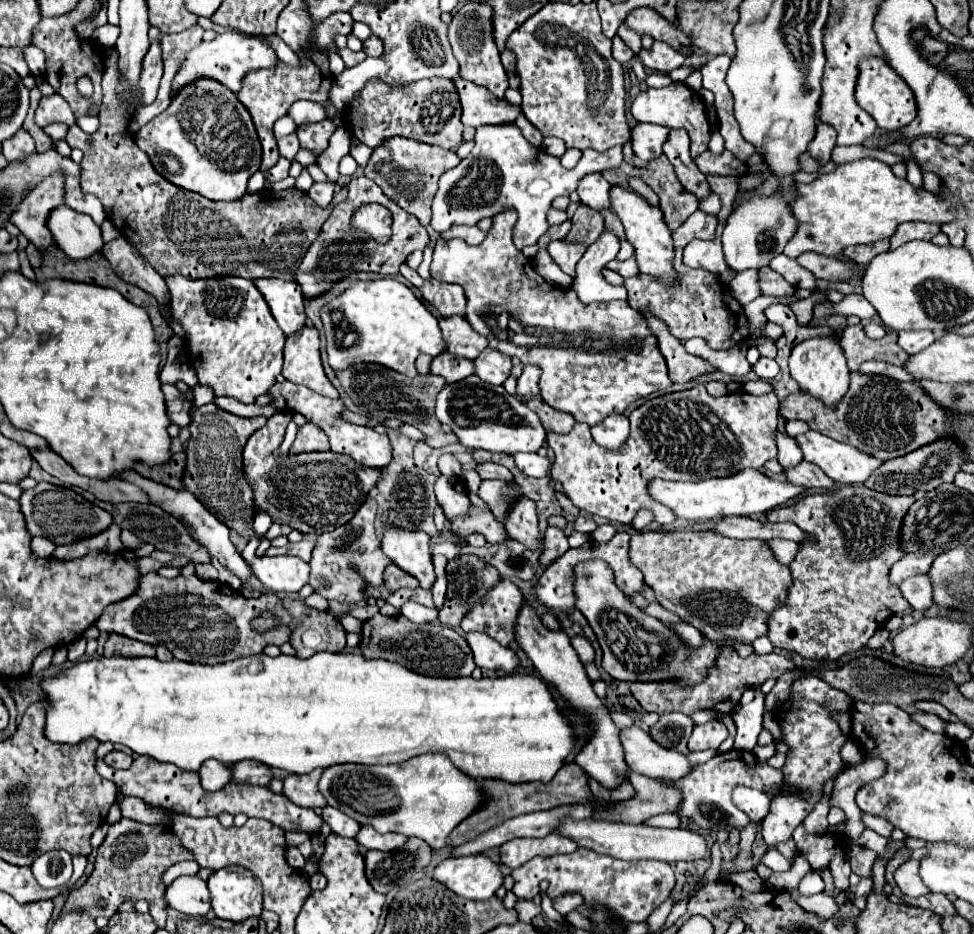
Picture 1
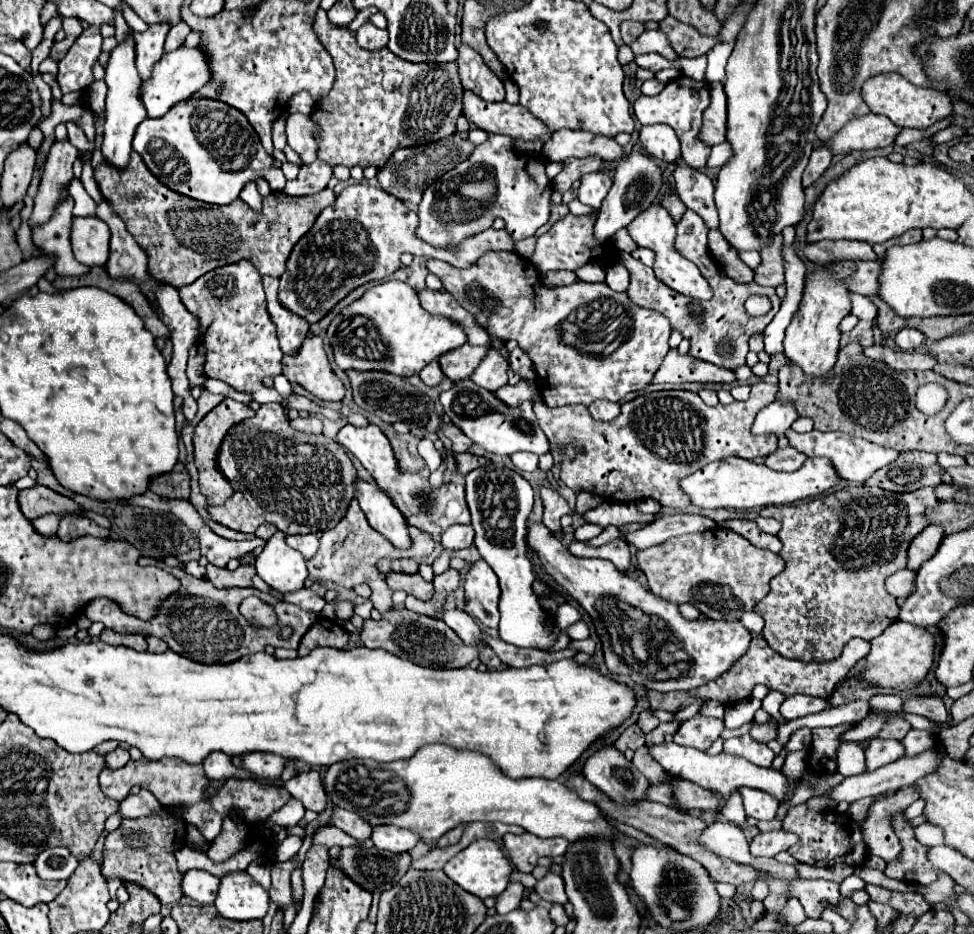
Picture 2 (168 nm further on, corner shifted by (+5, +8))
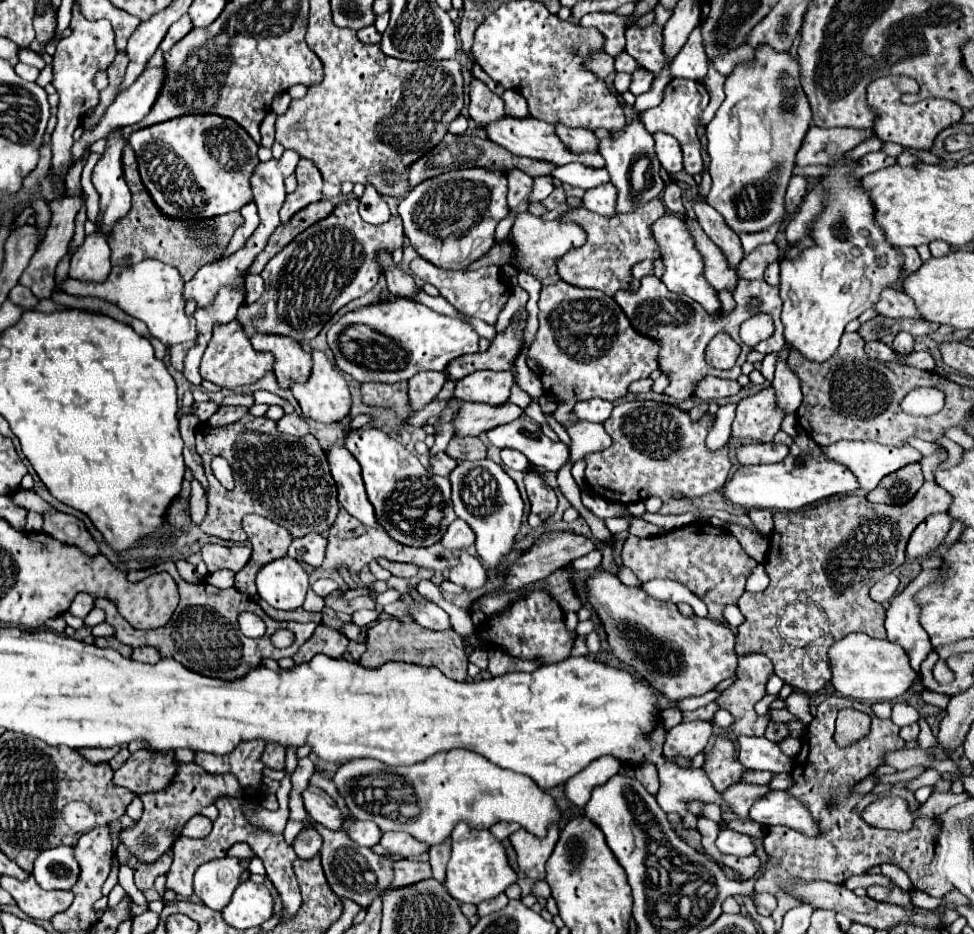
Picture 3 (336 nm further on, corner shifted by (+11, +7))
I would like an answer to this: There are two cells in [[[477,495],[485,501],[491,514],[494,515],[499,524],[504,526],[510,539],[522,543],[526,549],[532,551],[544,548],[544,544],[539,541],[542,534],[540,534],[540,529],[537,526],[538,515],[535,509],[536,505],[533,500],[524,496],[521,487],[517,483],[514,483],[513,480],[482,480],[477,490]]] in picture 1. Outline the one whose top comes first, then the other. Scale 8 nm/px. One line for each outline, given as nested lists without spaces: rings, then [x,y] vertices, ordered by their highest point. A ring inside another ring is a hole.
[[[500,479],[482,480],[477,495],[485,501],[491,514],[501,526],[505,525],[505,518],[513,508],[513,504],[524,496],[521,487],[513,480]]]
[[[521,496],[520,500],[513,504],[504,525],[510,539],[522,543],[526,549],[532,551],[544,548],[544,544],[539,541],[542,534],[537,526],[538,515],[535,506],[533,500],[528,499],[527,496]]]

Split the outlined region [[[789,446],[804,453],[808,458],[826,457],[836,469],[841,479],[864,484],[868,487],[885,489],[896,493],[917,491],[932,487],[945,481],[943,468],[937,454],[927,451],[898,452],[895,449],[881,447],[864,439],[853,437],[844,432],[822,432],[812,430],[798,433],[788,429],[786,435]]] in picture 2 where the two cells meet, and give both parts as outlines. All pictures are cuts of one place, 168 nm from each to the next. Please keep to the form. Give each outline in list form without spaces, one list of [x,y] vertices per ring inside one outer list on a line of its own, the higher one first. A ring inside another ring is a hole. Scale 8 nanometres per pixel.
[[[788,429],[786,435],[789,446],[804,453],[808,458],[826,457],[836,469],[841,479],[864,484],[869,477],[885,465],[892,464],[898,458],[899,452],[888,447],[881,447],[864,439],[853,437],[844,432],[822,432],[812,430],[809,433],[798,433]]]
[[[927,451],[899,452],[892,464],[878,469],[864,485],[896,493],[917,491],[945,481],[937,454]]]

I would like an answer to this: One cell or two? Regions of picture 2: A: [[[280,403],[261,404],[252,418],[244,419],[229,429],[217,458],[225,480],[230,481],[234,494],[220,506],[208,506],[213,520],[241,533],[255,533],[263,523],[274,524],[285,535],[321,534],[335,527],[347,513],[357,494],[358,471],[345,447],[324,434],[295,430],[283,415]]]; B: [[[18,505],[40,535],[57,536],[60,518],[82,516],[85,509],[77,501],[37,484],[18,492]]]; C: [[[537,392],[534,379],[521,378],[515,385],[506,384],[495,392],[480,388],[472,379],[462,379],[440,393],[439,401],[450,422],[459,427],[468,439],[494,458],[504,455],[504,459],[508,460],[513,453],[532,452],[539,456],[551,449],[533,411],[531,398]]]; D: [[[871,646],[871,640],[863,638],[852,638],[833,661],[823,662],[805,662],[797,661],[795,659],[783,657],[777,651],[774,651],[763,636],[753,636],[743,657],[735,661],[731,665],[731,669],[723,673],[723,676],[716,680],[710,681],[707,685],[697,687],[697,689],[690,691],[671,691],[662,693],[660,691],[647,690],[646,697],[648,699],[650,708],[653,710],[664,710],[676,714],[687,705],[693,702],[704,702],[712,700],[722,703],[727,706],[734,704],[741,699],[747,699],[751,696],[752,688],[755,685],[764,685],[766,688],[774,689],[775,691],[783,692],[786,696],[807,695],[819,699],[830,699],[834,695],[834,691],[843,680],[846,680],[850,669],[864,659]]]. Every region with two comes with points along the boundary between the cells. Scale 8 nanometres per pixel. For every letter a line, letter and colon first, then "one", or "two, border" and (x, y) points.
A: one
B: two, border (60, 517), (49, 513), (38, 516), (32, 522)
C: two, border (495, 392), (505, 404), (510, 404), (513, 407), (522, 405), (528, 399), (530, 400)
D: one

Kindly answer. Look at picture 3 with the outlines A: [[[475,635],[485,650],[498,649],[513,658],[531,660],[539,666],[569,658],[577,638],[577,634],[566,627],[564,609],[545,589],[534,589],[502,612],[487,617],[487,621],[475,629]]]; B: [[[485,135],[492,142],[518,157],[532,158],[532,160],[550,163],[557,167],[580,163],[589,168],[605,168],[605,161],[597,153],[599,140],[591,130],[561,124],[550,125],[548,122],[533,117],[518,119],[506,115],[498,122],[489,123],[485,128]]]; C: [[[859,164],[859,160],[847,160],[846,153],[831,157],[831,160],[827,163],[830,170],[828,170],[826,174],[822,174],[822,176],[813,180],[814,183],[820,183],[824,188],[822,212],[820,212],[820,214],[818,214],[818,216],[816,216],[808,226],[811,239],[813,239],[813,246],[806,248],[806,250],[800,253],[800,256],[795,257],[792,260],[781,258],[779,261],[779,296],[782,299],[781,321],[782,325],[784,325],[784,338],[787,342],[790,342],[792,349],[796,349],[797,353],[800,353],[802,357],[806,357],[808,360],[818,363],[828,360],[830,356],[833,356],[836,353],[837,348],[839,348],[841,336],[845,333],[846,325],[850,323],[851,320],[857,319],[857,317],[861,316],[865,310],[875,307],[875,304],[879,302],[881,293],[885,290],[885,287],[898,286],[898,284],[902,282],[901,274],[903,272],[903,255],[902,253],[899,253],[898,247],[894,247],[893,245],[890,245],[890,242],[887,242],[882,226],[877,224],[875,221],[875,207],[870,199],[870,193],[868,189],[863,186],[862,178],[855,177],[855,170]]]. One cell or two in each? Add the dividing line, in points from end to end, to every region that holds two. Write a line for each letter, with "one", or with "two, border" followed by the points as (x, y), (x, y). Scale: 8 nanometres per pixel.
A: one
B: two, border (555, 125), (554, 131), (559, 139), (574, 152), (596, 152)
C: one

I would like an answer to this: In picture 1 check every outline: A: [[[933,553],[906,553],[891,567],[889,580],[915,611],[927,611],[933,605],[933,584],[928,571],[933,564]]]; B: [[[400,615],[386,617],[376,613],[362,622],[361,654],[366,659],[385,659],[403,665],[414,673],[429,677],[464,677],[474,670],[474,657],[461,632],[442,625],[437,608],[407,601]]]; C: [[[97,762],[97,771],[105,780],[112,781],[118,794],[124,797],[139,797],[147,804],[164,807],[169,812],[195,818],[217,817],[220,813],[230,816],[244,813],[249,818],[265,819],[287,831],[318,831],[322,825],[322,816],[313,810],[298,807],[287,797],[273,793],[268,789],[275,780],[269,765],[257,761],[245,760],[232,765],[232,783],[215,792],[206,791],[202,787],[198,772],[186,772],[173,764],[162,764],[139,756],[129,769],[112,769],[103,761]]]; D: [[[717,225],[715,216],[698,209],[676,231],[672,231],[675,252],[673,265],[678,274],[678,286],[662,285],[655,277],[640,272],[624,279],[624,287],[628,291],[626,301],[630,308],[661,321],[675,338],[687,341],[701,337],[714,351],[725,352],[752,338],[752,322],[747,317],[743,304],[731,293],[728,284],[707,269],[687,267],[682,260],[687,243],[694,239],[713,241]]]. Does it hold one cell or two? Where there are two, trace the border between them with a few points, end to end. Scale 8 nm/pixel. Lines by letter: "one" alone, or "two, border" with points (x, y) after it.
A: two, border (927, 574), (910, 575), (897, 585)
B: two, border (400, 615), (402, 614), (418, 623), (437, 620)
C: two, border (232, 782), (259, 784), (267, 788)
D: one

